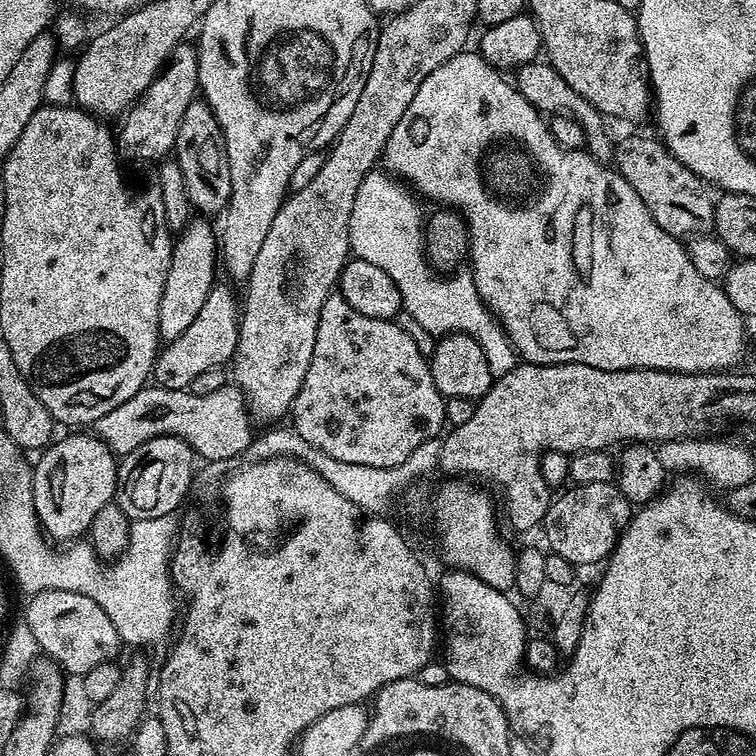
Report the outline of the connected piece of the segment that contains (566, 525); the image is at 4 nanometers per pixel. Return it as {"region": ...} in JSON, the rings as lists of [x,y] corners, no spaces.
{"region":[[[590,482],[590,486],[578,484],[569,489],[569,492],[562,493],[556,501],[548,504],[544,515],[542,531],[544,531],[544,540],[548,543],[547,551],[558,558],[566,558],[566,562],[570,562],[573,566],[596,563],[599,565],[601,562],[607,561],[616,548],[624,527],[628,525],[628,521],[634,515],[633,505],[629,504],[627,498],[616,489],[615,483]]]}

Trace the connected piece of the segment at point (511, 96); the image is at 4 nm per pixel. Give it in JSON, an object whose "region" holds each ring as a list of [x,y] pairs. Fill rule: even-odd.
{"region":[[[471,50],[462,51],[454,58],[442,62],[442,66],[438,66],[438,70],[434,70],[434,74],[427,76],[422,82],[422,86],[418,86],[418,94],[414,94],[410,106],[406,106],[406,114],[402,114],[398,126],[394,126],[390,138],[384,146],[382,164],[391,175],[411,185],[425,201],[427,201],[426,199],[433,200],[436,206],[447,206],[459,212],[467,220],[470,237],[470,264],[472,260],[470,271],[474,278],[474,286],[478,290],[482,302],[492,311],[496,321],[503,328],[504,333],[508,335],[508,342],[512,345],[517,357],[530,364],[581,364],[582,366],[594,366],[598,370],[634,370],[635,368],[649,368],[650,370],[662,370],[663,372],[728,372],[729,370],[736,370],[732,368],[738,367],[743,362],[744,355],[748,352],[748,332],[744,329],[746,317],[736,309],[734,302],[730,302],[730,298],[724,292],[723,287],[717,281],[708,280],[698,274],[698,271],[694,268],[694,263],[688,257],[687,247],[677,237],[671,236],[666,230],[662,230],[662,226],[658,226],[658,222],[654,222],[654,218],[650,214],[650,210],[646,210],[642,198],[638,198],[638,194],[634,194],[634,186],[630,186],[630,182],[626,182],[626,178],[622,178],[615,167],[609,166],[603,161],[595,160],[586,150],[564,150],[562,146],[558,146],[549,121],[534,106],[530,106],[530,102],[526,102],[526,98],[522,98],[522,94],[511,79],[503,80],[500,76],[503,75],[497,69],[487,64],[475,51],[471,52]]]}

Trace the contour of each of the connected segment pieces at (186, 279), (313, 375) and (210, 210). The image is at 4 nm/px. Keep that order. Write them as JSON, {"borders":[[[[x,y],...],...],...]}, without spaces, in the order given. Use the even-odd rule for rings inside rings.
{"borders":[[[[204,218],[189,220],[183,232],[175,237],[172,257],[166,274],[166,286],[162,290],[162,302],[158,302],[158,330],[161,341],[178,338],[178,334],[188,329],[198,318],[202,305],[210,290],[217,283],[218,272],[218,236]],[[200,219],[200,220],[199,220]]],[[[333,294],[326,298],[326,306],[322,306],[320,317],[318,318],[318,338],[314,342],[314,354],[310,358],[310,370],[306,370],[306,378],[298,390],[290,409],[290,424],[295,428],[310,446],[317,447],[323,453],[328,454],[331,458],[336,458],[341,462],[357,463],[359,465],[374,467],[396,467],[404,463],[427,440],[435,440],[445,431],[446,421],[444,418],[444,395],[434,386],[432,377],[432,365],[429,357],[424,356],[414,338],[398,326],[393,320],[379,320],[378,318],[366,317],[360,314],[346,302],[346,298],[339,294]]],[[[202,98],[192,100],[190,106],[186,106],[186,114],[182,114],[174,159],[182,170],[182,178],[186,178],[186,190],[190,194],[193,209],[208,218],[212,218],[215,212],[216,215],[223,213],[228,207],[228,199],[232,197],[230,162],[226,154],[222,126],[218,126],[214,110],[210,110],[210,106]]]]}

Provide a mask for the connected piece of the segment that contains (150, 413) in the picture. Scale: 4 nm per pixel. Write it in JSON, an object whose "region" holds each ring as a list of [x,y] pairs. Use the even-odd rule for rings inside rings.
{"region":[[[225,383],[223,388],[214,390],[214,394],[194,394],[187,390],[166,390],[159,386],[145,386],[134,394],[134,398],[126,398],[122,406],[114,406],[110,414],[102,414],[94,425],[94,434],[117,457],[124,457],[142,442],[150,442],[150,438],[159,436],[177,436],[185,440],[192,447],[193,453],[200,456],[204,462],[229,462],[235,456],[240,456],[249,451],[254,443],[254,421],[249,413],[248,404],[244,401],[244,395],[240,393],[235,383]]]}

